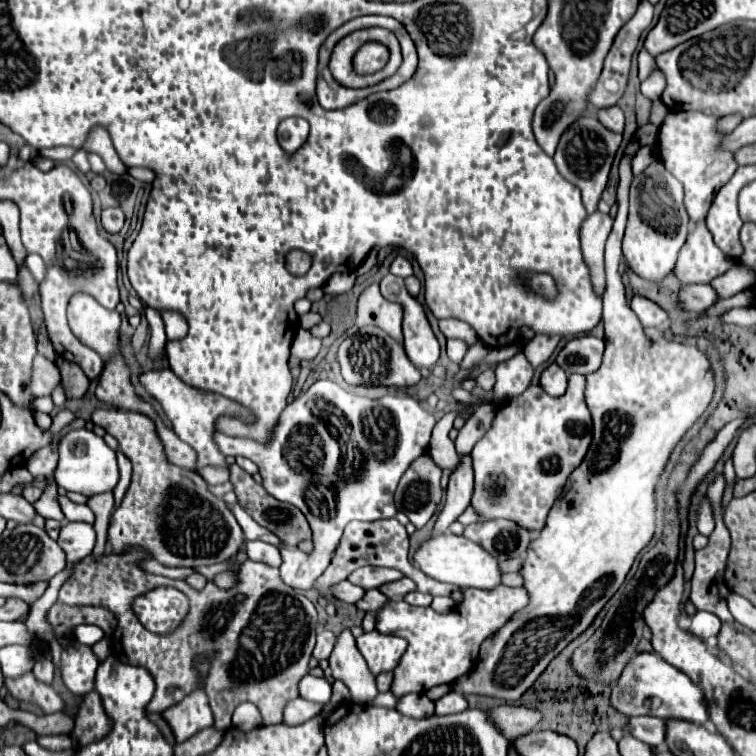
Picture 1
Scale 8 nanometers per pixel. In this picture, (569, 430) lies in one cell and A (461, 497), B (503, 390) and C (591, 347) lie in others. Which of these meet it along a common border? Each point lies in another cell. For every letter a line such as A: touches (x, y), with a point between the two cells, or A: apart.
A: touches (472, 478)
B: touches (516, 395)
C: touches (576, 374)

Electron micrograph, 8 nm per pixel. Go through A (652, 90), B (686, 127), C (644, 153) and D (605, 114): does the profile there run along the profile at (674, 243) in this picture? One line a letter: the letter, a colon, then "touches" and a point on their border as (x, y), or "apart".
A: apart
B: touches (682, 186)
C: touches (646, 167)
D: apart

